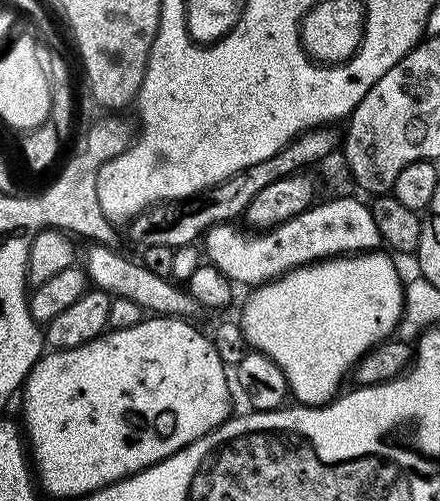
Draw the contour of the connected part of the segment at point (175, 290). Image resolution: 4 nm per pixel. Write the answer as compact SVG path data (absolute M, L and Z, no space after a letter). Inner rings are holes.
M98 241L87 247L90 248L86 251L84 270L89 282L97 290L104 291L111 297L128 297L128 301L136 301L143 312L153 313L158 317L194 317L190 315L199 314L199 305L185 286L164 277L156 277L156 273L150 272L137 258L129 259L128 256L113 251L105 242Z

